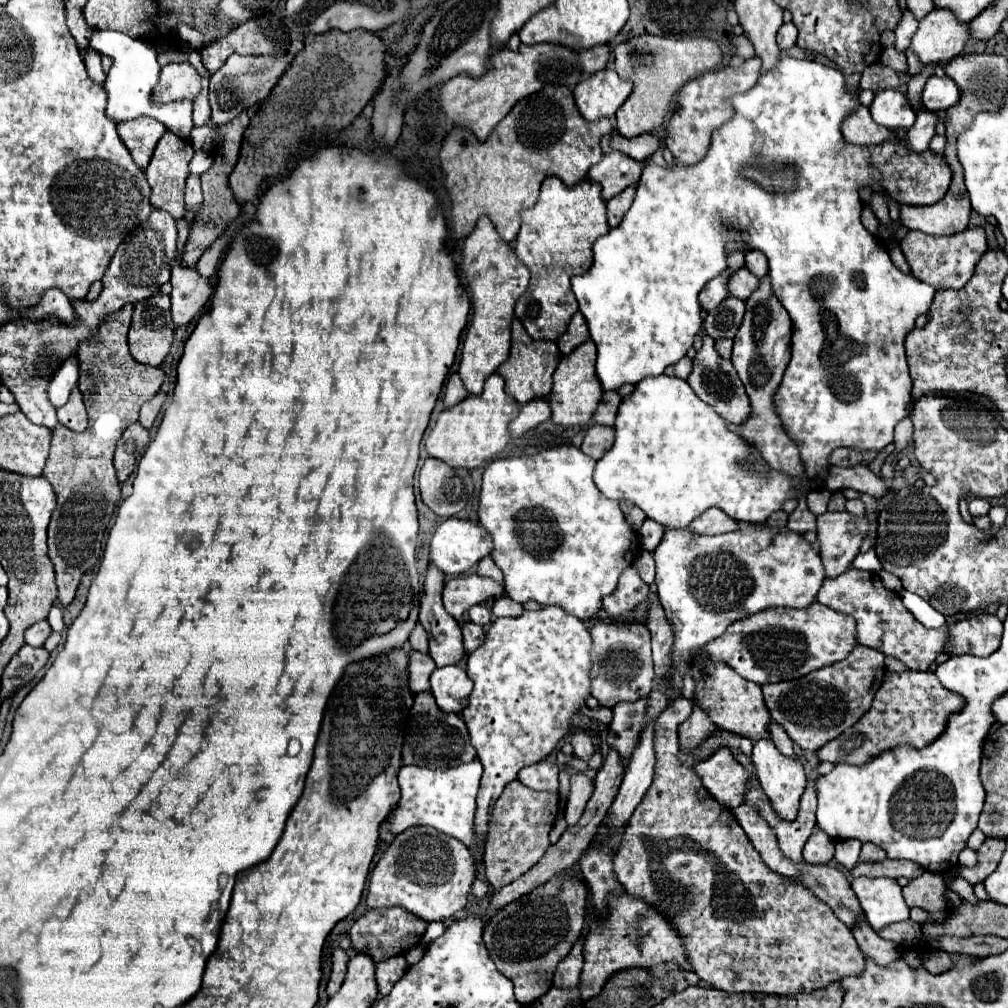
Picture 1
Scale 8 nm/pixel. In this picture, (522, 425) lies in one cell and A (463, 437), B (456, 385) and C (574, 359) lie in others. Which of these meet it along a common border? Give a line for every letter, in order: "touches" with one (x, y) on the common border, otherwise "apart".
A: touches (511, 421)
B: apart
C: touches (549, 407)

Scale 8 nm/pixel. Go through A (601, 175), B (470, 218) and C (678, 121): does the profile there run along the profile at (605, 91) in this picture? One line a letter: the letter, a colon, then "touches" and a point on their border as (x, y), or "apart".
A: apart
B: touches (583, 116)
C: apart

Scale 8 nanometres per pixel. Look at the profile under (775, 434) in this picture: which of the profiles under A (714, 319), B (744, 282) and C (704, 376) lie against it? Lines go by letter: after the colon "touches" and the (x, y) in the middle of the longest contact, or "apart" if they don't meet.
A: touches (741, 320)
B: touches (753, 291)
C: touches (745, 393)

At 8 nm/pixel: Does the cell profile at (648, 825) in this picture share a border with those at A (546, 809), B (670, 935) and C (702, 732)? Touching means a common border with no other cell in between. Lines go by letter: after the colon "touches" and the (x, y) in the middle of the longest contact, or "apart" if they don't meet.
A: apart
B: touches (668, 922)
C: touches (683, 721)

